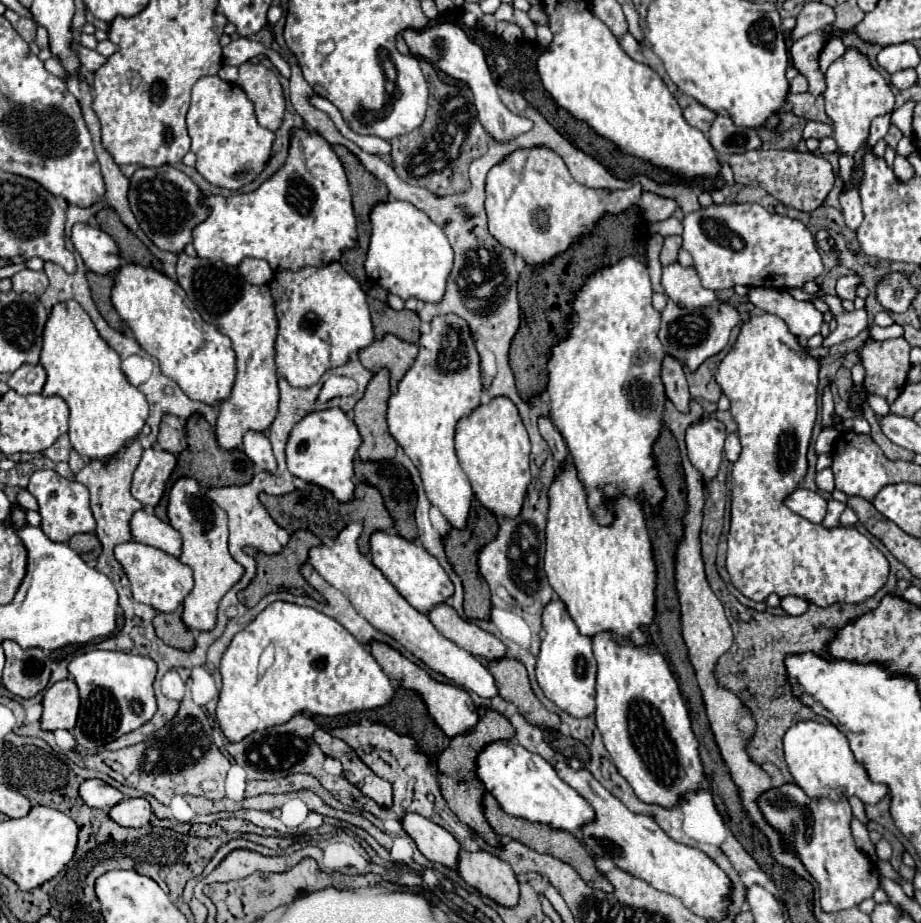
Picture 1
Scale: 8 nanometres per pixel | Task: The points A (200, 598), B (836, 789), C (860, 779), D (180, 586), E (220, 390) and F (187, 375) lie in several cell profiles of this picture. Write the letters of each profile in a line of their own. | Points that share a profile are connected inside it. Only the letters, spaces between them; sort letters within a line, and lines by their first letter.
A
B C
D
E F

